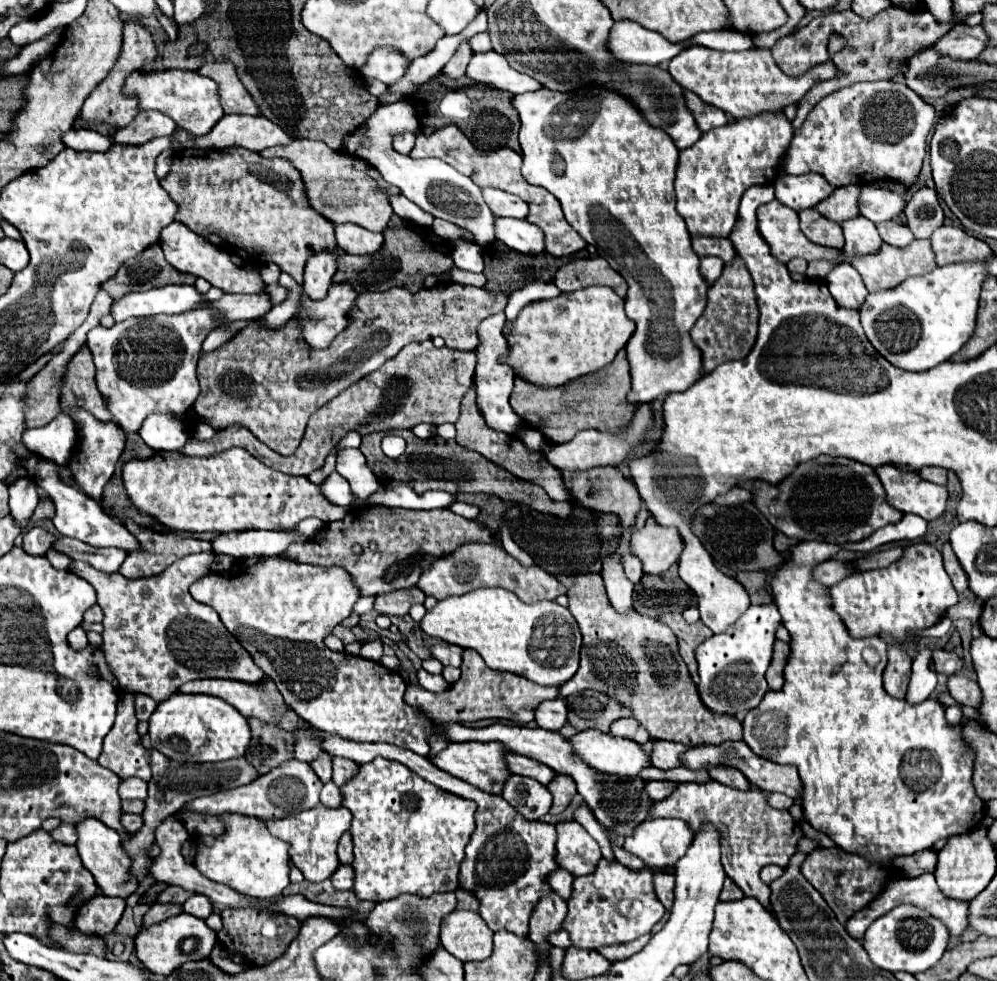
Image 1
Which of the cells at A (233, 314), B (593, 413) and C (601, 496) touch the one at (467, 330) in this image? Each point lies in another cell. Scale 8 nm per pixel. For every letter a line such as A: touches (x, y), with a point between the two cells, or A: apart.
A: touches (197, 379)
B: apart
C: apart

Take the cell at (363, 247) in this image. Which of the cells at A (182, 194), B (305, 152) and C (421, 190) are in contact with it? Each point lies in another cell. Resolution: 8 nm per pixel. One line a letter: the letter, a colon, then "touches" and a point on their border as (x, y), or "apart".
A: touches (335, 237)
B: touches (360, 225)
C: apart

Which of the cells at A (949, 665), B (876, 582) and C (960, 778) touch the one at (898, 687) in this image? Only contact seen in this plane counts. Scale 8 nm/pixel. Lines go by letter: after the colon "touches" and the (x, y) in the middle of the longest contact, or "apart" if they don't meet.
A: apart
B: touches (900, 645)
C: touches (881, 678)

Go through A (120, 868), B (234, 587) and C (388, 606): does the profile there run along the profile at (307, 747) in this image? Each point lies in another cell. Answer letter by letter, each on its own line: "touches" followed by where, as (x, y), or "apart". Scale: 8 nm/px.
A: apart
B: touches (313, 727)
C: apart

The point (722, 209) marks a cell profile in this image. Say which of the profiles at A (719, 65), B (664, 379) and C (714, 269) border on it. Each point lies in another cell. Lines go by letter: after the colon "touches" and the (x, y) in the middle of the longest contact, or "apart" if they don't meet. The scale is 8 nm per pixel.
A: touches (754, 114)
B: touches (675, 198)
C: apart

